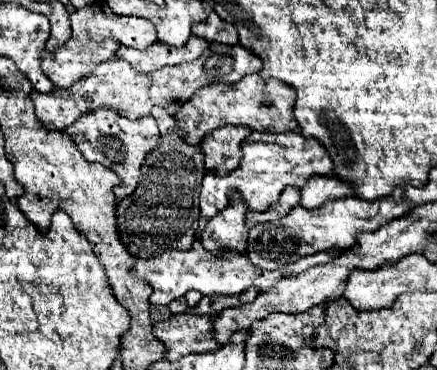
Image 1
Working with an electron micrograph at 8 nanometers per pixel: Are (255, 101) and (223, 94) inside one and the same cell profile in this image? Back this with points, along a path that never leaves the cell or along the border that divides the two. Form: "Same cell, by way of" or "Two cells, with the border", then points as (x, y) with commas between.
Same cell, by way of (233, 112)

